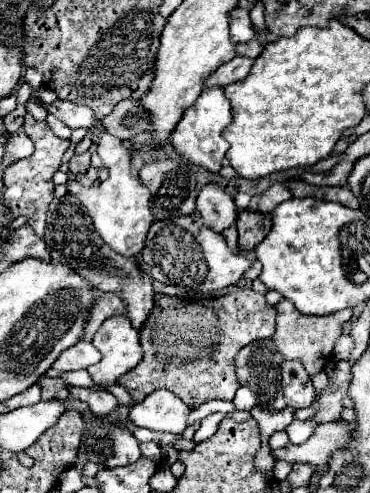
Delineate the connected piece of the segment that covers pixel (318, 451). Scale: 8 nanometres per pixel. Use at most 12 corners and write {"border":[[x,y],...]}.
{"border":[[348,422],[320,424],[300,446],[288,444],[274,458],[328,466],[348,448]]}

